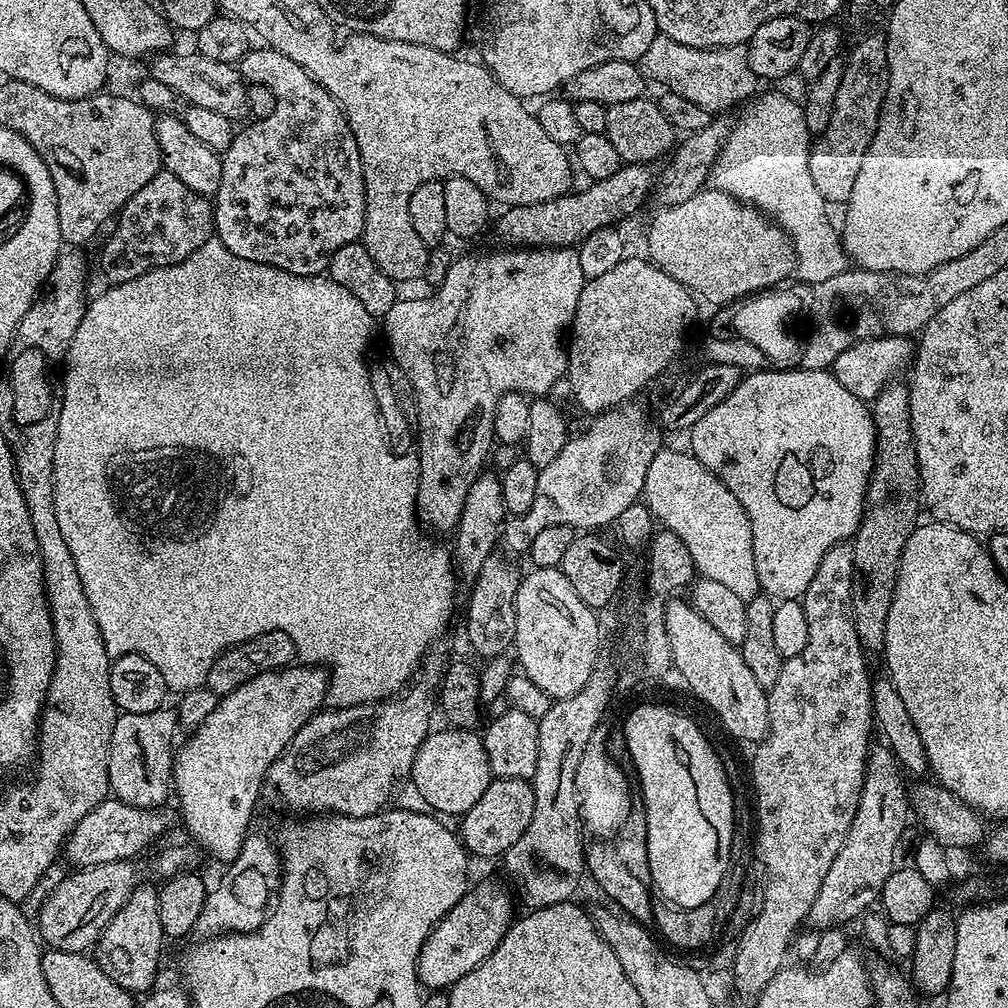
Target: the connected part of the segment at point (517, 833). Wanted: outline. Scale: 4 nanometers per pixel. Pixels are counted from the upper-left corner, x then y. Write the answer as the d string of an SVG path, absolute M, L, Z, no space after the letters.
M518 778L492 779L482 798L471 806L459 821L458 835L464 841L464 847L473 857L503 857L522 834L526 834L526 826L530 826L530 818L534 818L534 790L527 780Z

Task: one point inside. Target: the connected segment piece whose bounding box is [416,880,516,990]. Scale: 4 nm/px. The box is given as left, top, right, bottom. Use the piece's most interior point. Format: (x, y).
(472, 929)

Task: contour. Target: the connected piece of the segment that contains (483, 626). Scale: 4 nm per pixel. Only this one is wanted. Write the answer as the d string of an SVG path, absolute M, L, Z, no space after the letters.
M493 554L486 558L482 574L471 585L472 594L468 598L468 640L472 643L473 650L483 658L503 656L516 642L514 606L522 572L507 560L507 555L500 555Z

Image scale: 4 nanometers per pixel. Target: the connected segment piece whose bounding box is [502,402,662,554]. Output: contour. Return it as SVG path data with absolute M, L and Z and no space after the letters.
M636 402L622 404L617 408L609 408L607 412L601 412L596 420L585 432L573 435L562 446L562 451L554 457L550 466L540 469L538 474L538 490L534 494L534 503L526 514L512 516L503 525L502 544L508 547L509 553L527 553L534 538L546 526L570 526L574 530L604 530L607 526L615 525L618 514L626 510L626 506L637 503L641 499L644 483L646 482L646 470L650 470L650 462L654 462L654 454L662 450L660 444L661 429L657 421L652 420L636 405Z

